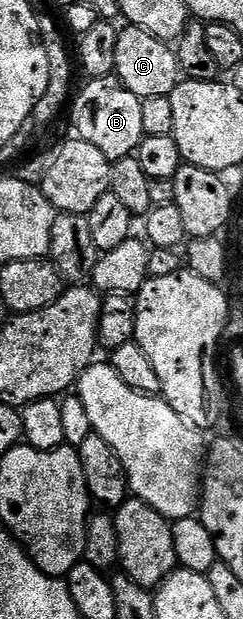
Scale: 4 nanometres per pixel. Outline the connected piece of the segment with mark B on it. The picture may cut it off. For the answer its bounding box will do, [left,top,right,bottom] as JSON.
[69,75,144,162]

